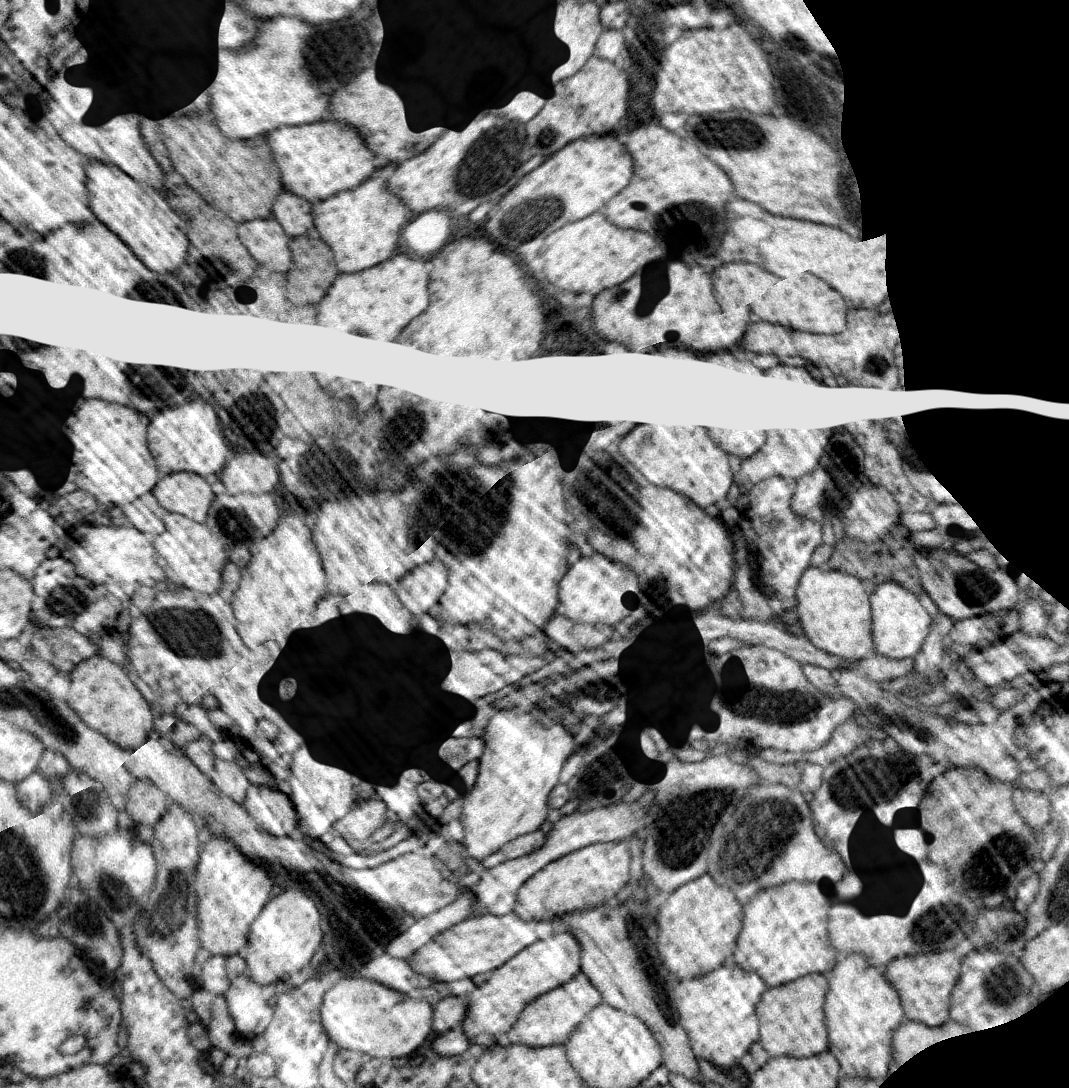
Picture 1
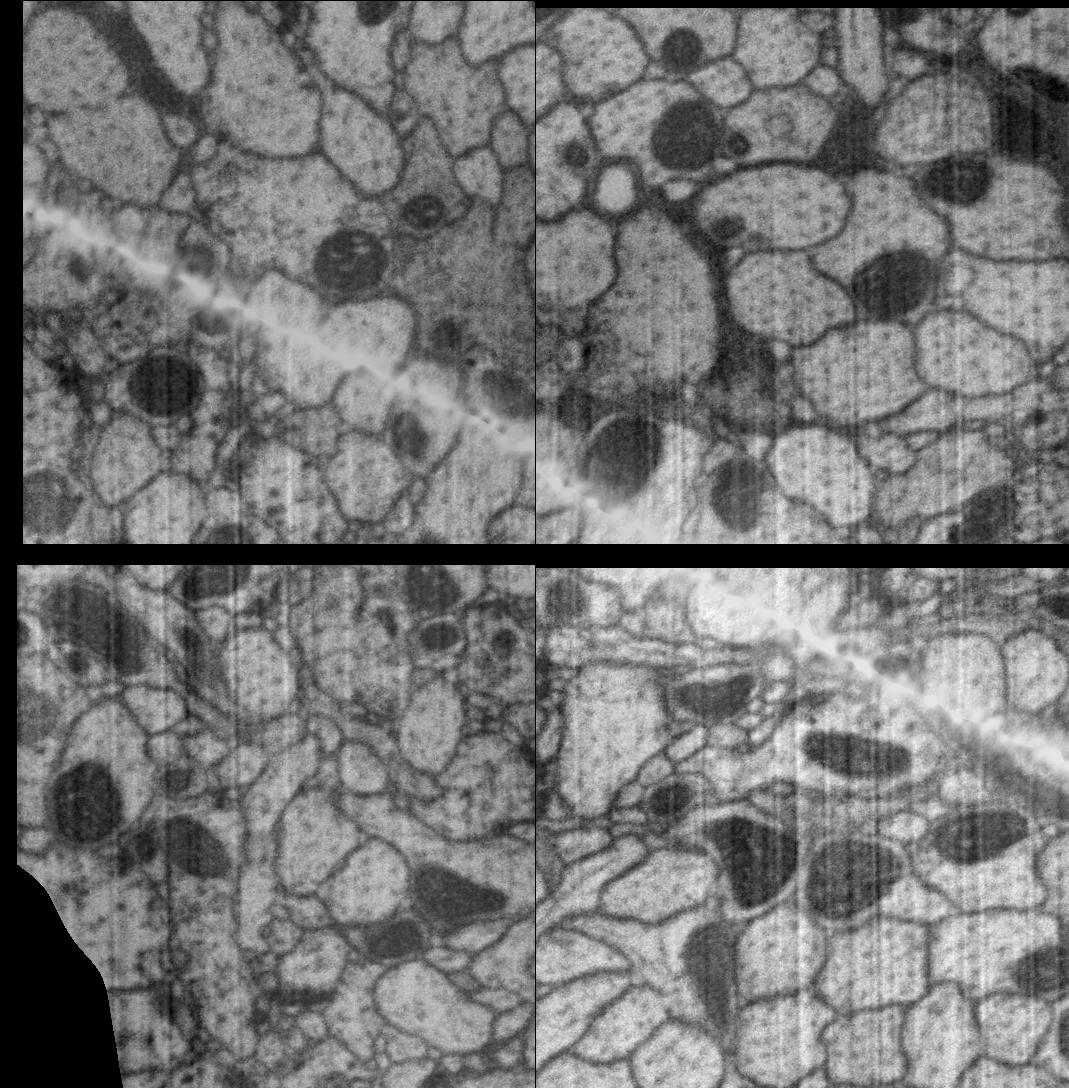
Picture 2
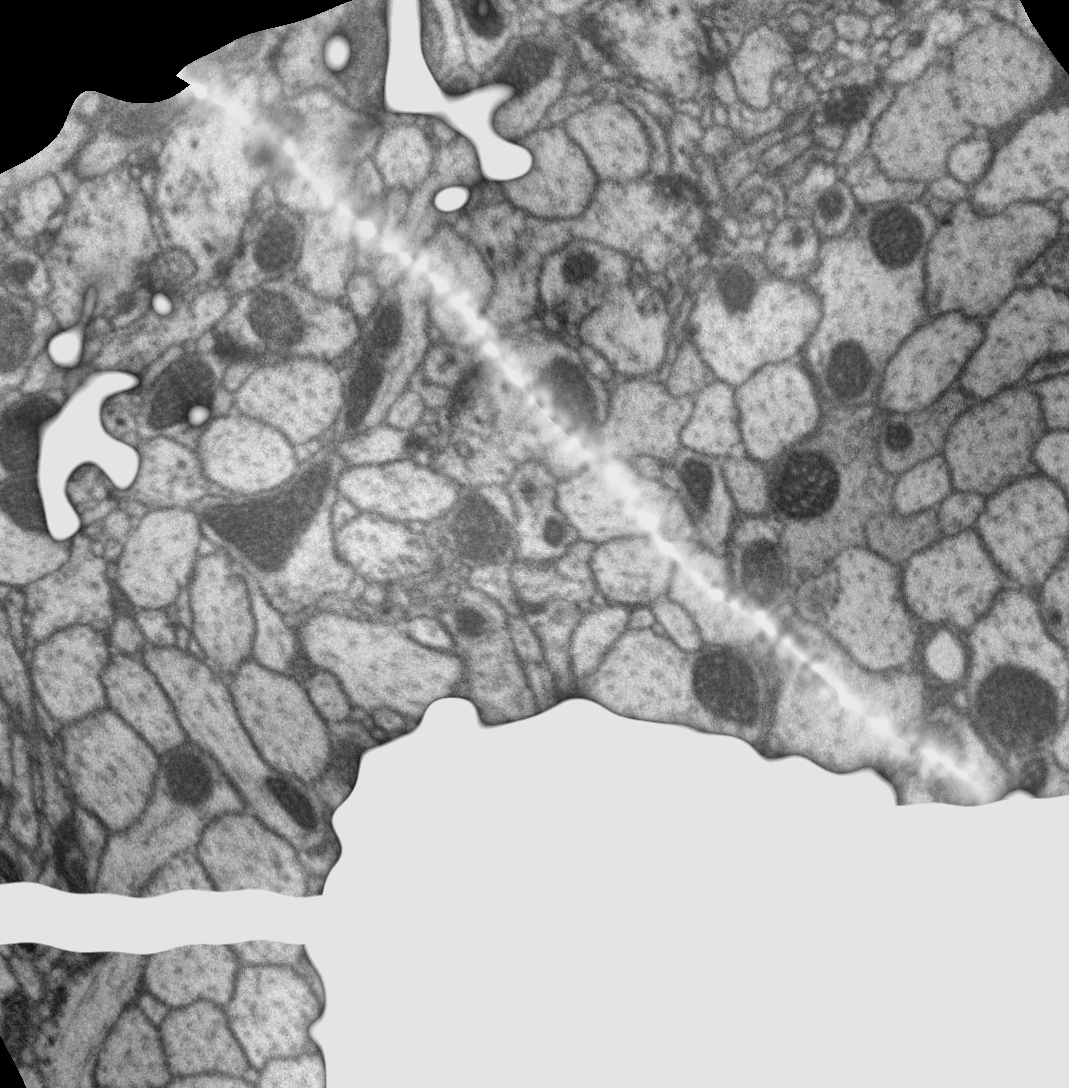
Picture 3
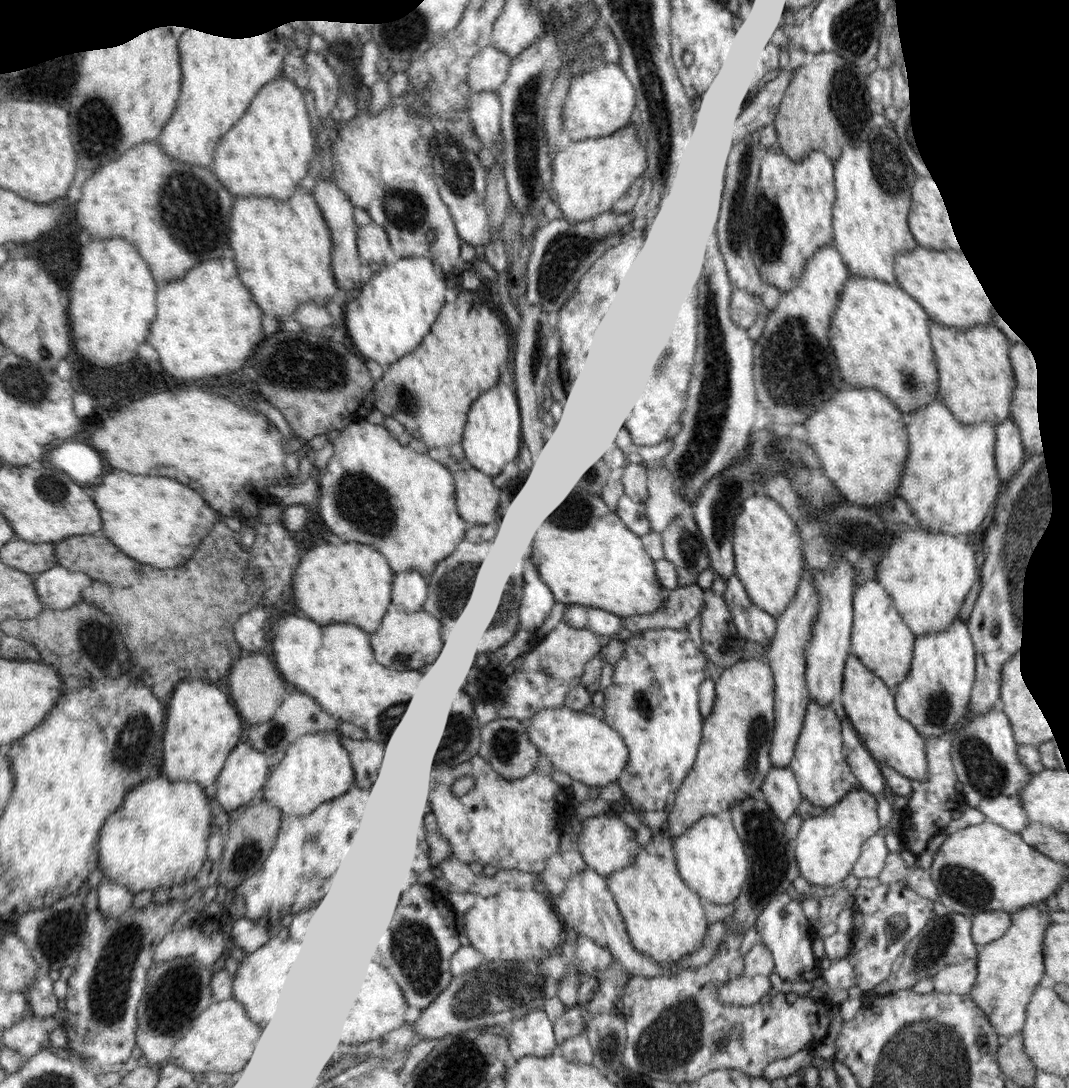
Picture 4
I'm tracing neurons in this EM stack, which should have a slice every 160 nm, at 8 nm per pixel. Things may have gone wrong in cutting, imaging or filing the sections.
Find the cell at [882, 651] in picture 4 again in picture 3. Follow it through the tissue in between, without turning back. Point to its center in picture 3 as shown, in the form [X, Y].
[132, 692]

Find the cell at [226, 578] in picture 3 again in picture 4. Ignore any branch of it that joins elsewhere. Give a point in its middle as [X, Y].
[824, 661]

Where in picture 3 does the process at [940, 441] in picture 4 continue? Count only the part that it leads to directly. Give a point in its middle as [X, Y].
[192, 962]

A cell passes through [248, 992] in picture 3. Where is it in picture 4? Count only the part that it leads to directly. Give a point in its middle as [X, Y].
[882, 338]

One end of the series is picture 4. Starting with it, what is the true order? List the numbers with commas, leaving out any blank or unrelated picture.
4, 2, 1, 3

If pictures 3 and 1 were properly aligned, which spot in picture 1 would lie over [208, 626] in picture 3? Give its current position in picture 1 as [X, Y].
[465, 961]

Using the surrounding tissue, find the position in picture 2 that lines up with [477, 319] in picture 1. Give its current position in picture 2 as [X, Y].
[667, 328]

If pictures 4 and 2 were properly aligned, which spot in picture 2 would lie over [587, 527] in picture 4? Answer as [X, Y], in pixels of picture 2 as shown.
[653, 696]

